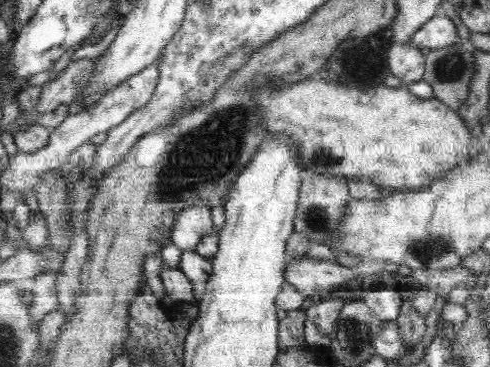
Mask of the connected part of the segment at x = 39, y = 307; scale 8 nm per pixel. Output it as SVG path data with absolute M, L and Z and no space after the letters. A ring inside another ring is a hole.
M41 273L37 277L21 282L23 290L33 291L33 301L28 310L34 325L40 325L49 311L55 311L59 307L56 291L57 277L58 273Z

